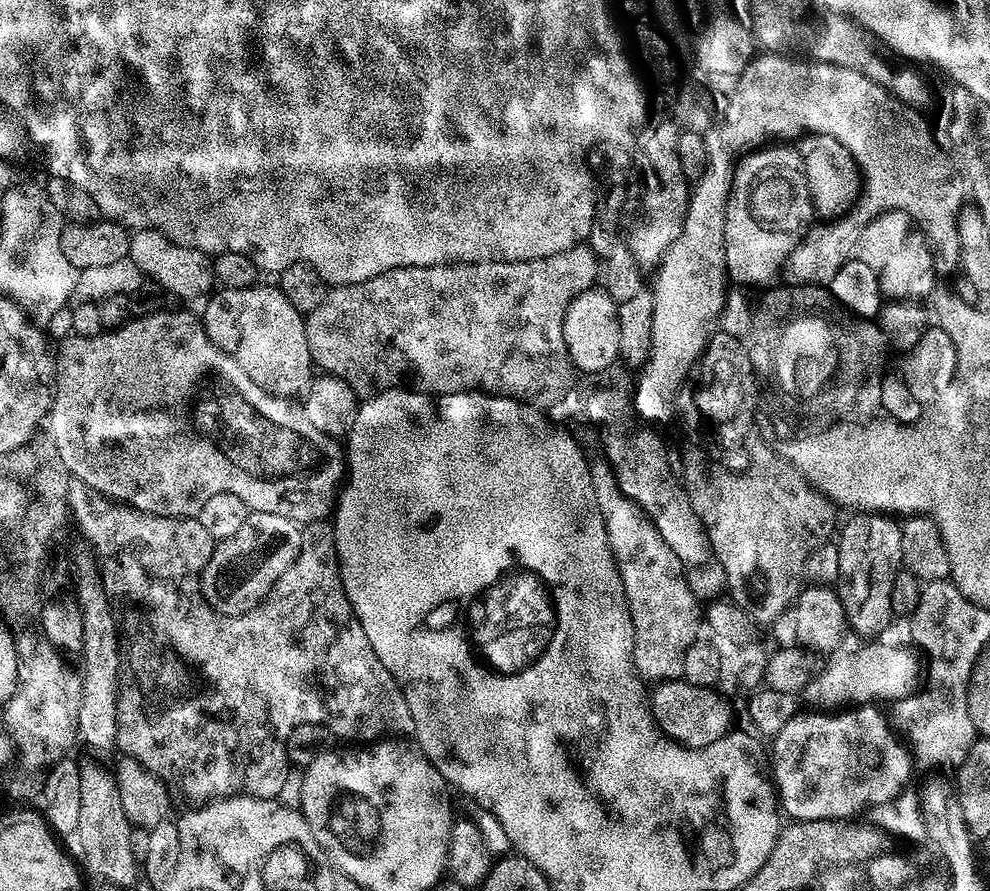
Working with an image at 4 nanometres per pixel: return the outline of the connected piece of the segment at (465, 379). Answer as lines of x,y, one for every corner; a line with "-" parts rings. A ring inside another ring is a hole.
587,243
575,244
570,250
562,250
558,254
550,254
545,260
527,260
526,262
506,262
491,260
485,264
431,264
425,268
395,268
386,274
378,274
378,278
370,278
366,282
353,284
337,284
329,287
326,298
322,298
322,306
318,310
307,313
306,342
310,346
313,365
321,373
337,376
345,380
354,390
358,398
376,395
386,388
407,386
418,392
427,392
429,396
445,396
459,392
486,392
489,396
509,396
512,400
521,400
532,408
549,410
568,391
573,391
572,375
574,369
572,359
566,350
566,338
562,334
562,322
566,318
566,310
574,298
593,287
598,280
598,256
588,249

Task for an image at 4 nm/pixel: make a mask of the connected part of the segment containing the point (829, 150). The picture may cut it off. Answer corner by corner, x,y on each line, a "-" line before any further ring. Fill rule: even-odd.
817,132
805,133
796,147
806,169
806,196
811,211
814,210
822,220
836,220
844,216
863,191
863,176
853,154
833,135

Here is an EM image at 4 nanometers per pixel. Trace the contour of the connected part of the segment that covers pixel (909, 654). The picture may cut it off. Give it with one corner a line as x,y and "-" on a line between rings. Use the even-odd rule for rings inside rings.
872,640
854,650
831,653
826,666
821,667
800,693
801,703
812,710
834,712
849,706
893,704
913,695
919,689
919,678
920,681
922,678
922,662
918,660
917,651
909,645
898,646
882,641

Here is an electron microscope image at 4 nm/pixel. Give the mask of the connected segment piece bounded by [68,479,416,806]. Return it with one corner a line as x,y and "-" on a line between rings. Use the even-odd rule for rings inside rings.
78,479
68,485
68,508
71,515
76,516
80,528
89,542
96,547
100,575
103,577
105,590
118,609
118,635
120,637
120,683
116,689
116,742
115,747
121,748
125,757
132,757
150,771
168,788
169,792
182,799
189,800
189,805
199,806
211,804
213,800
226,800
230,796
253,796
259,800
271,800
279,797
284,783
288,780
290,765
288,751
284,741
288,732
299,724
320,722
324,717
324,692
320,689
320,680
332,680
332,720
334,732
344,742
375,742
381,738
408,738
416,731
414,714
410,714
410,706
404,697
400,683
392,677
390,670
378,662
378,654
374,654
374,646
370,646
370,638
366,638
366,630
362,630
362,622
354,614
350,598
346,598
344,583
340,577
340,560
336,556
336,530
328,520
316,520
312,524
303,525
302,546
298,550
298,558
274,582
268,597
256,608
243,612
240,616
223,616
214,611
205,602
200,593
200,575
204,573
206,562
210,558
214,541
206,534
206,526
202,526
199,518
187,516
155,516
119,500
103,496
98,490

